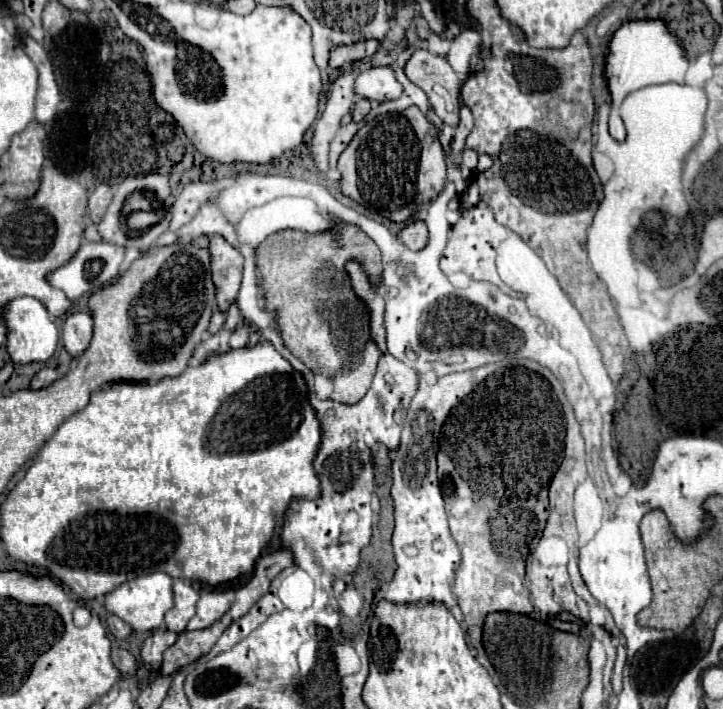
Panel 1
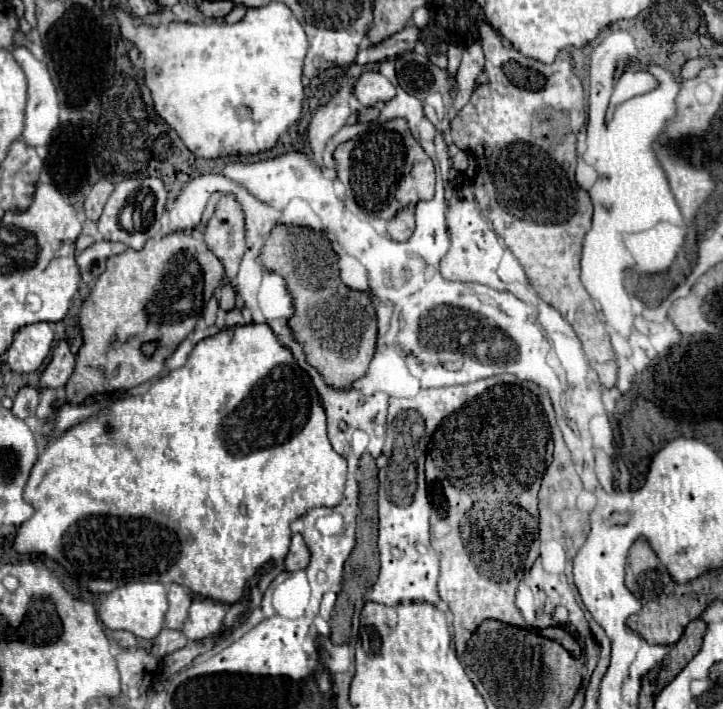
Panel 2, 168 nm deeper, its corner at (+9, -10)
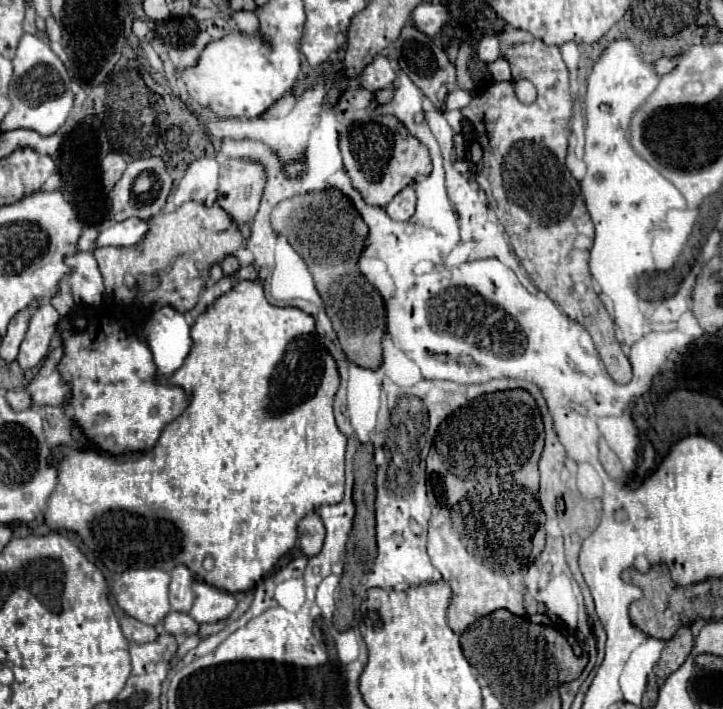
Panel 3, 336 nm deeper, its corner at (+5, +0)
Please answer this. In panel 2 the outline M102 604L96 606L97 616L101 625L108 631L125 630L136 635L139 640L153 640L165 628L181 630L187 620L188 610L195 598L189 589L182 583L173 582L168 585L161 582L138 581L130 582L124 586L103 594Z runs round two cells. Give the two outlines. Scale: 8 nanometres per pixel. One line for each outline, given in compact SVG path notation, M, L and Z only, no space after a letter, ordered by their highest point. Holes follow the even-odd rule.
M138 581L103 594L102 604L96 606L101 625L108 631L125 630L136 635L139 640L153 640L165 627L165 616L169 609L166 585L161 582Z
M173 582L166 585L169 609L165 616L165 628L181 630L187 620L188 610L195 598L182 583Z

